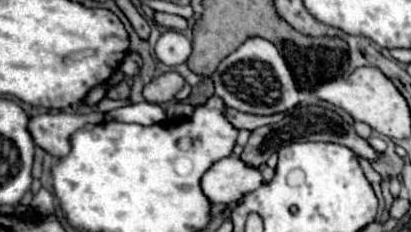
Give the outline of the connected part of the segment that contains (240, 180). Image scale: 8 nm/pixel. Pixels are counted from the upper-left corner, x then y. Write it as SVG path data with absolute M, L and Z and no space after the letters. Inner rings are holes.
M238 157L216 161L200 179L202 191L210 203L236 203L242 195L262 185L262 173L246 167Z

